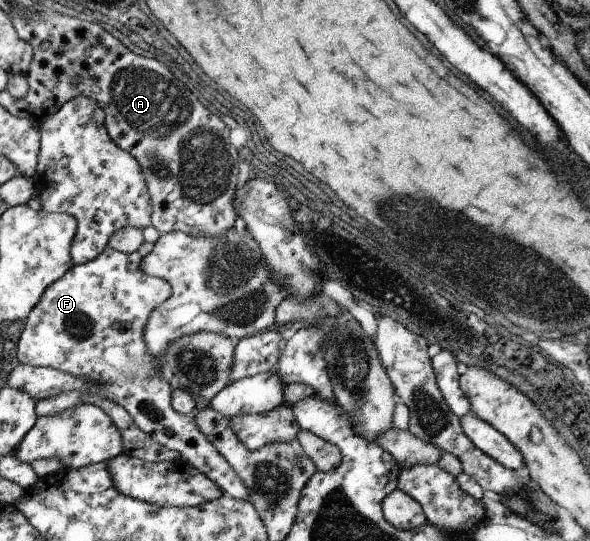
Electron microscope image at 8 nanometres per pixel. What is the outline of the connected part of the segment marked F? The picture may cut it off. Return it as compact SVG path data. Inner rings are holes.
M144 241L141 248L132 253L106 247L101 255L82 265L74 265L67 274L51 284L39 299L38 306L30 312L21 332L17 346L17 358L21 365L33 368L54 368L71 376L83 376L99 384L100 394L123 405L134 418L139 430L146 432L155 442L169 450L177 451L199 472L210 477L222 488L222 494L235 500L251 502L251 494L239 474L231 468L226 457L211 444L198 427L194 414L178 413L173 407L173 391L169 385L169 374L159 368L158 361L146 344L146 326L154 308L166 302L173 294L173 285L168 280L151 276L142 269L142 260L154 250L154 244Z

